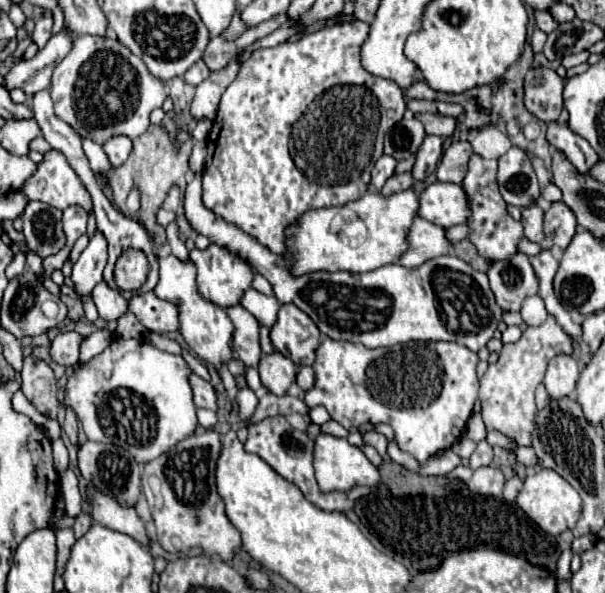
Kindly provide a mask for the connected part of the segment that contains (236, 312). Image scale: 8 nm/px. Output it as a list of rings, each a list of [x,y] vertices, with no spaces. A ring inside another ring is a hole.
[[[241,305],[227,309],[229,319],[235,325],[233,335],[233,351],[247,367],[255,367],[261,361],[261,347],[259,347],[259,321],[245,311]]]

